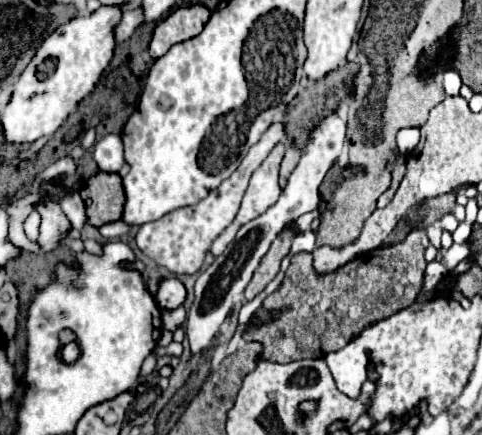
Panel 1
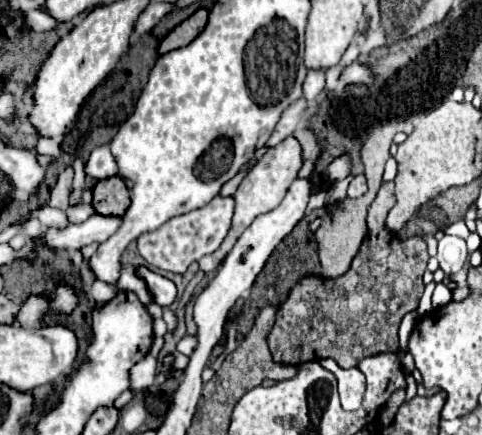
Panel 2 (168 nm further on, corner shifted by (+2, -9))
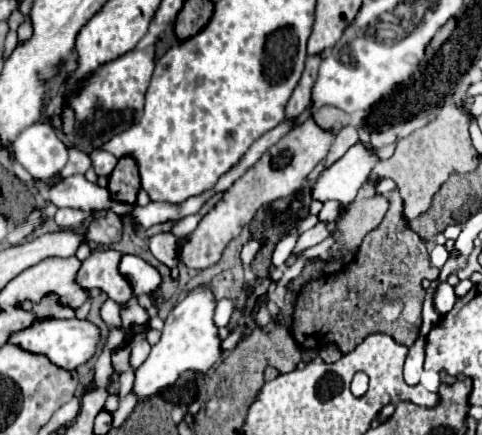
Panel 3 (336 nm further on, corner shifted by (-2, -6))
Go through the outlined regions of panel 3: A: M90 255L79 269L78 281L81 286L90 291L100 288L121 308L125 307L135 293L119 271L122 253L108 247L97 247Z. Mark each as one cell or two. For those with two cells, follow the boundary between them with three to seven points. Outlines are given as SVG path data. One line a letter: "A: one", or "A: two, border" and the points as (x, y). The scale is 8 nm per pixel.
A: one

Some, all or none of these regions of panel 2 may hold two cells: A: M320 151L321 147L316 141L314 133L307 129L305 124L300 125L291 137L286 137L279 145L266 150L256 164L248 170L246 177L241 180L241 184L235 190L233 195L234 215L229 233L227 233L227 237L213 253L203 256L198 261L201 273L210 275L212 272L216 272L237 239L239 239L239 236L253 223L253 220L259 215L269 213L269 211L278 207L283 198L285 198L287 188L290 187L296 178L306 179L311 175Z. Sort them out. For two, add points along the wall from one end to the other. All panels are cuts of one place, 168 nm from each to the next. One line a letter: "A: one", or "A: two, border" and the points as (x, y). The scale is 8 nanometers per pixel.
A: two, border (291, 136), (296, 139), (300, 146), (301, 163), (296, 172), (297, 177)

